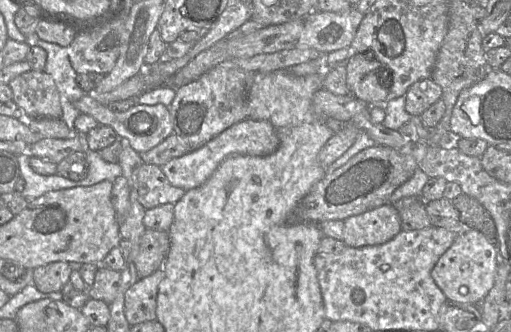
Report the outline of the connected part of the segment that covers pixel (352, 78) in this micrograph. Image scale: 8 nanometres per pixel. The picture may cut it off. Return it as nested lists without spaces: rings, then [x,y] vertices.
[[[354,52],[347,60],[345,68],[351,95],[369,106],[385,105],[390,98],[391,81],[386,76],[384,65],[369,54]]]

